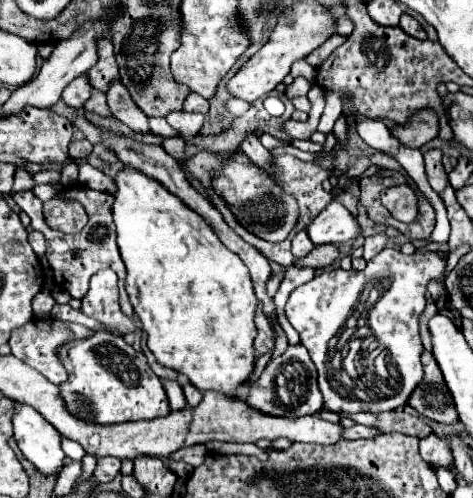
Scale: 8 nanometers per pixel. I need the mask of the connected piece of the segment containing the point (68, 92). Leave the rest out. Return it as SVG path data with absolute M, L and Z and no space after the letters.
M79 76L75 78L65 90L63 90L63 100L67 106L73 106L73 108L83 108L83 104L89 100L91 96L91 84L89 84L89 78L87 76Z

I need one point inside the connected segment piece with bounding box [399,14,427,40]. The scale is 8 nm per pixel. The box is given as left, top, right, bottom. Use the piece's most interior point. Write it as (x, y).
(409, 25)

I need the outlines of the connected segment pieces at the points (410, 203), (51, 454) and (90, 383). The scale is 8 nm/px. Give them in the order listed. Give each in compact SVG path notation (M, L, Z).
M401 184L401 186L383 190L381 202L395 220L411 222L417 216L417 194L409 184Z
M15 404L15 442L23 456L43 474L57 476L65 466L61 434L31 406Z
M95 332L87 340L63 346L59 356L69 372L69 380L61 384L61 398L73 416L95 424L117 424L153 420L171 412L161 380L153 374L145 356L135 352L123 338Z

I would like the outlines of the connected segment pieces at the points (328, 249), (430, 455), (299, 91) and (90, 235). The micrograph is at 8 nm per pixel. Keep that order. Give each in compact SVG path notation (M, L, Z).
M315 246L313 252L309 252L305 258L295 260L295 266L311 266L311 268L323 268L333 264L339 258L339 248L337 246Z
M431 434L431 436L423 438L419 448L421 448L421 458L427 464L431 464L435 468L449 468L455 474L455 480L457 480L457 468L453 464L453 454L439 436Z
M297 78L289 88L287 88L287 96L289 98L295 98L295 96L305 96L307 92L309 92L309 88L311 88L311 84L309 84L309 80L305 80L305 78Z
M83 188L83 208L87 210L89 222L77 234L63 234L63 232L51 230L47 226L45 218L43 218L43 202L33 192L29 192L29 190L27 192L15 192L13 200L31 218L33 230L39 230L45 236L45 240L47 240L47 254L45 256L47 256L49 266L53 270L55 284L61 290L69 292L73 298L83 298L87 294L89 278L101 268L111 268L111 270L117 272L118 276L119 300L121 300L121 306L123 306L121 310L127 316L133 314L133 308L131 308L131 304L127 300L127 292L125 292L125 264L123 264L119 248L117 248L117 234L115 234L115 224L113 224L113 214L111 214L111 208L113 208L113 202L115 202L113 194Z

